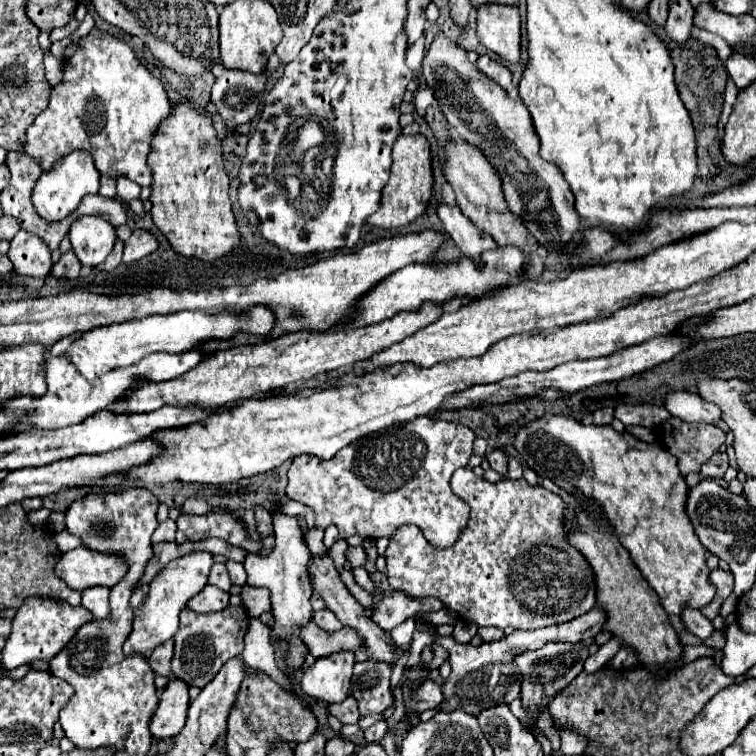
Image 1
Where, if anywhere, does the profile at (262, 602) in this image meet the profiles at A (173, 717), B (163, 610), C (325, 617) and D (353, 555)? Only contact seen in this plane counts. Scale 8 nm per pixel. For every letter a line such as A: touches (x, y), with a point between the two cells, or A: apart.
A: apart
B: apart
C: apart
D: apart

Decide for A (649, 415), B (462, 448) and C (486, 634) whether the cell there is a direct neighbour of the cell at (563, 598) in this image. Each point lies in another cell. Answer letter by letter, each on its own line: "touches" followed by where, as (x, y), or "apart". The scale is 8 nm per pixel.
A: apart
B: touches (420, 528)
C: touches (491, 625)

